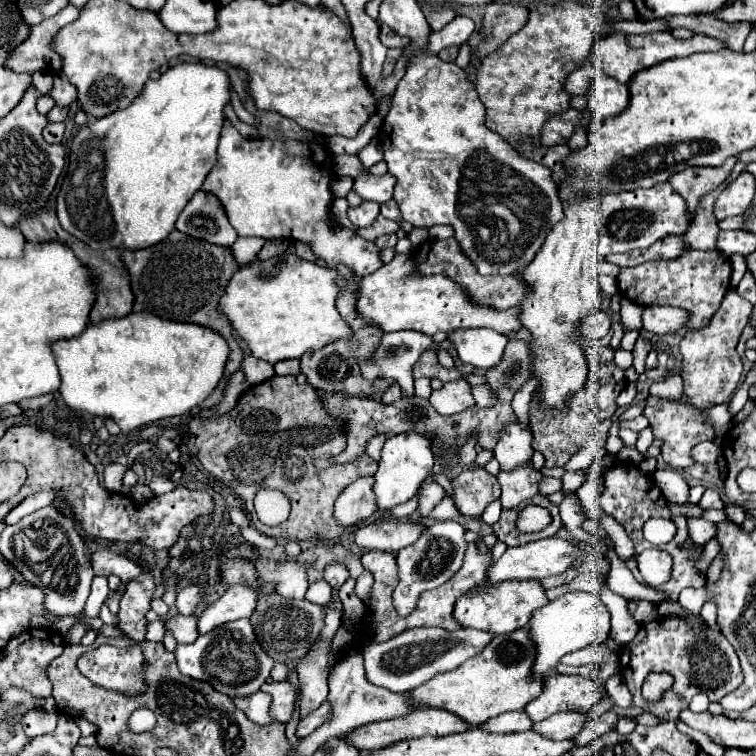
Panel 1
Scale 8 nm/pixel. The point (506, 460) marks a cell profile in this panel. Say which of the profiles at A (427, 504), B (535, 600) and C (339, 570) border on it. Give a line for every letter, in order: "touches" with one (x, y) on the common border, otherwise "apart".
A: apart
B: apart
C: apart

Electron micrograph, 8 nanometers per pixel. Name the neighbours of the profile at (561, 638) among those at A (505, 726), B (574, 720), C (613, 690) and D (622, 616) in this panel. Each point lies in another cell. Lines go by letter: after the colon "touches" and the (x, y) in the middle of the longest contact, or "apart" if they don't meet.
A: apart
B: apart
C: apart
D: touches (608, 611)

